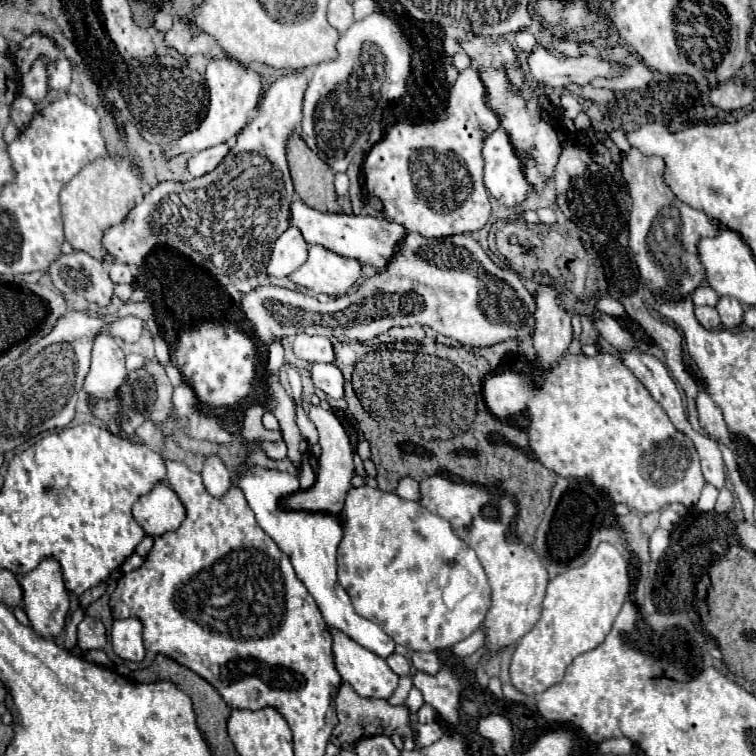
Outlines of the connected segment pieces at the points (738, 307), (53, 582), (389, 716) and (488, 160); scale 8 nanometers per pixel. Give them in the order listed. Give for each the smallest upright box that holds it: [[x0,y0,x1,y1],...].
[[717,296,745,329],[21,558,69,638],[331,684,413,746],[483,130,533,208]]

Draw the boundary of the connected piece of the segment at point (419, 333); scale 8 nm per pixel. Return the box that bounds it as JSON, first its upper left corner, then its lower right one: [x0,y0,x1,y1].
[389,326,425,342]

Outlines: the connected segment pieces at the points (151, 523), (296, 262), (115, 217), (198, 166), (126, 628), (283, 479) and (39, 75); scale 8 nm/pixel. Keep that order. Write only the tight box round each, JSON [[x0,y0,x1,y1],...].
[[133,480,185,538],[267,226,309,276],[61,158,143,264],[187,144,229,178],[111,618,145,662],[239,466,395,658],[21,56,49,102]]

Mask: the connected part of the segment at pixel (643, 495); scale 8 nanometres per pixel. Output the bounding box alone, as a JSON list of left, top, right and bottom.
[483,352,705,514]

